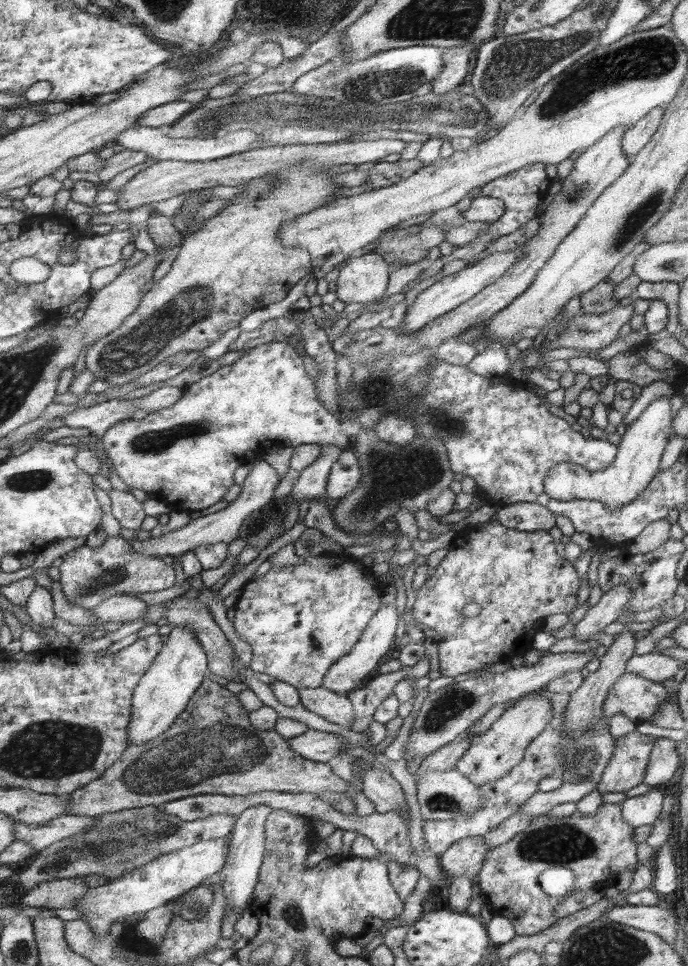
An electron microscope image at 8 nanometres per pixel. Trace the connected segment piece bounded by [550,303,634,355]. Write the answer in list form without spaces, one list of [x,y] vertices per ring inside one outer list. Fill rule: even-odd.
[[[632,303],[626,307],[612,307],[602,314],[580,313],[571,320],[569,327],[555,341],[550,343],[550,349],[572,348],[596,355],[619,338],[620,329],[630,321],[633,312]]]

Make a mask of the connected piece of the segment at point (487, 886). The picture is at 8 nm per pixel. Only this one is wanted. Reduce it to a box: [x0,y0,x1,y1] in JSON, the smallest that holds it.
[476,803,636,935]

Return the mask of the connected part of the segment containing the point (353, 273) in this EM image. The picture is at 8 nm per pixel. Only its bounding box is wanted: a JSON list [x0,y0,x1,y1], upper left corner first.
[337,252,392,306]

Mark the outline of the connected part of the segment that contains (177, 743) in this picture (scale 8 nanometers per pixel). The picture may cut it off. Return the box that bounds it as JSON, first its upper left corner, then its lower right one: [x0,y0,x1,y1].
[62,679,377,816]

